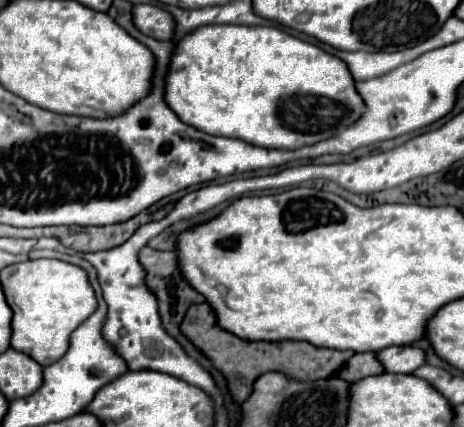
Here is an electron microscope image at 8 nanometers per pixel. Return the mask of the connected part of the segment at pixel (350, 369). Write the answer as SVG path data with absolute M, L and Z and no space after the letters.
M356 353L338 371L338 377L344 377L344 381L356 383L364 377L372 377L372 375L380 375L380 373L384 373L384 367L382 367L380 359L376 357L376 353Z

